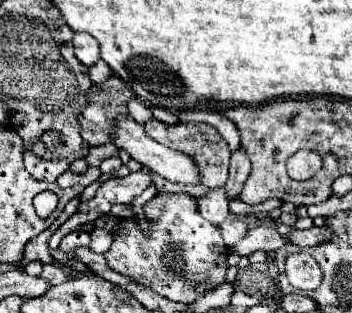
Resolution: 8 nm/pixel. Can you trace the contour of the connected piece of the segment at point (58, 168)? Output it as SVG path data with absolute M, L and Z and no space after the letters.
M29 149L23 153L23 157L25 157L25 168L33 178L39 181L55 182L69 167L69 161L65 159L47 161L33 155Z

